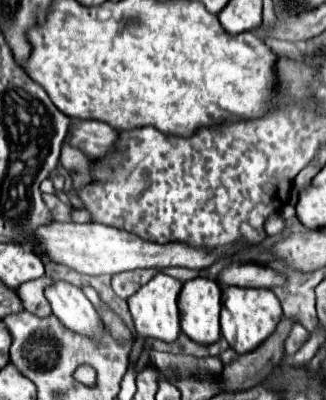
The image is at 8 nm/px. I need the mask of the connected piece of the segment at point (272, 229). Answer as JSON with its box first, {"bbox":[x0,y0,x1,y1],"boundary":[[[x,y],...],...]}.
{"bbox":[264,213,285,236],"boundary":[[[275,213],[274,215],[271,215],[265,225],[264,225],[264,229],[267,233],[267,235],[271,236],[271,235],[276,235],[280,232],[282,232],[285,228],[285,222],[283,217],[278,214]]]}

